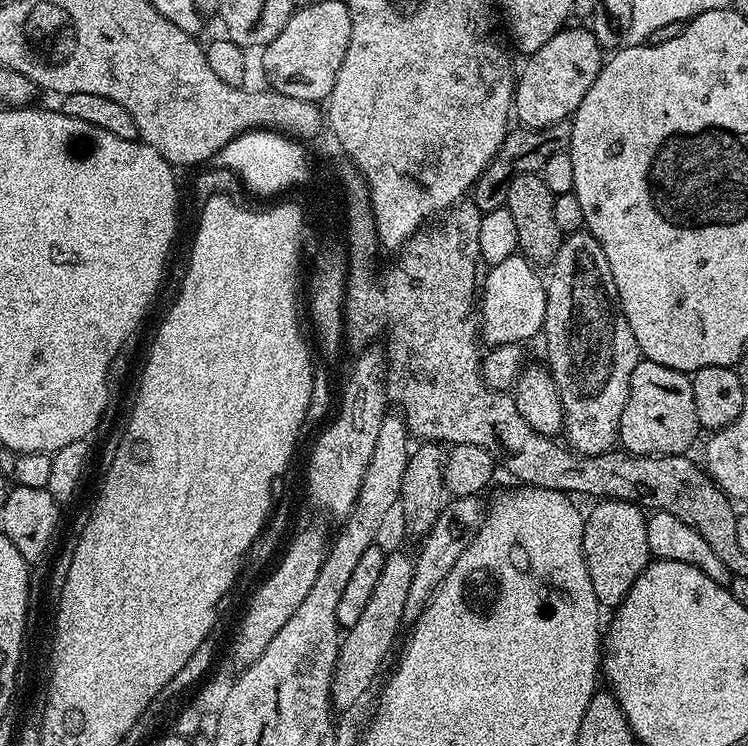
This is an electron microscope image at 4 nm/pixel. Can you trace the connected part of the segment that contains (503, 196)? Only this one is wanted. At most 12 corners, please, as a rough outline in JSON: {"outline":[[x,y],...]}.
{"outline":[[568,122],[513,127],[470,193],[481,213],[505,207],[508,181],[539,173],[571,142]]}

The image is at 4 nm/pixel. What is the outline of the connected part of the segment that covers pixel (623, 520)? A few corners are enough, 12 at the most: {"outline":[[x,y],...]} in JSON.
{"outline":[[601,499],[584,518],[584,561],[614,610],[650,563],[645,509]]}

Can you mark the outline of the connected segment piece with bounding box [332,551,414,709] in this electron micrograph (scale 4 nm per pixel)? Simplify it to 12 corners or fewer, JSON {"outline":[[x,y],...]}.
{"outline":[[389,551],[366,611],[343,633],[332,702],[372,688],[404,624],[414,560]]}

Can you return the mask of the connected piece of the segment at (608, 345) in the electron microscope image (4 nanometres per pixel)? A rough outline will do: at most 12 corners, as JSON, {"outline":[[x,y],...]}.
{"outline":[[592,233],[546,276],[542,341],[581,456],[617,443],[642,359]]}

